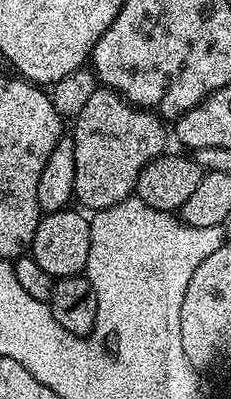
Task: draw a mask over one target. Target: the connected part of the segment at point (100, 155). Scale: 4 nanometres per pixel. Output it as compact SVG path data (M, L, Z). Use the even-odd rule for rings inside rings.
M97 87L89 95L85 107L73 118L73 125L73 159L77 159L74 200L80 201L84 210L108 209L132 196L139 172L168 148L169 129L163 126L164 118L128 103L118 91L106 87Z

